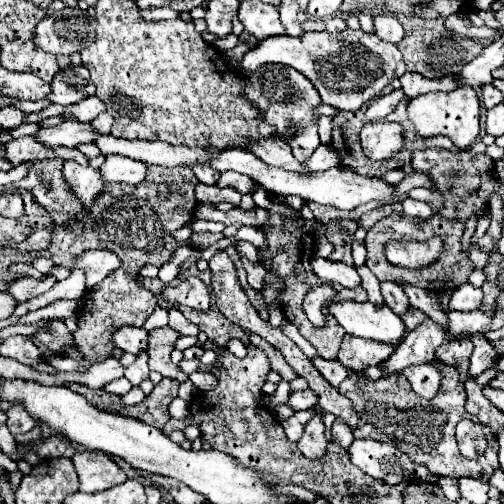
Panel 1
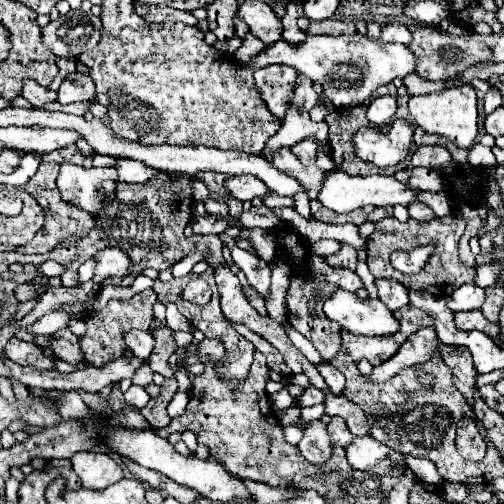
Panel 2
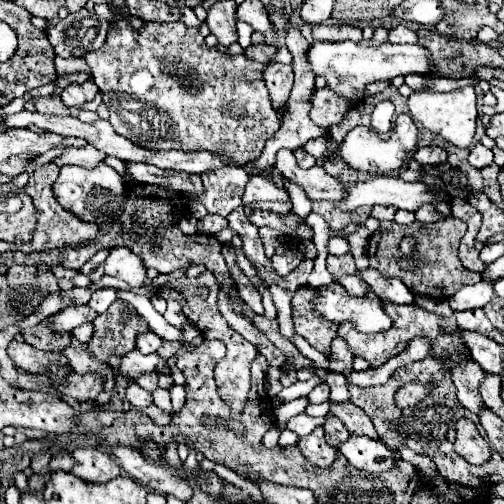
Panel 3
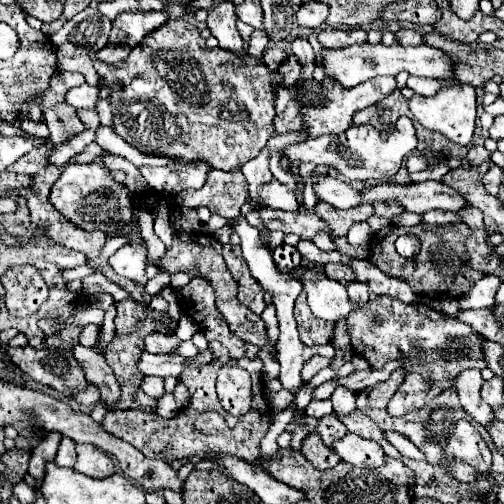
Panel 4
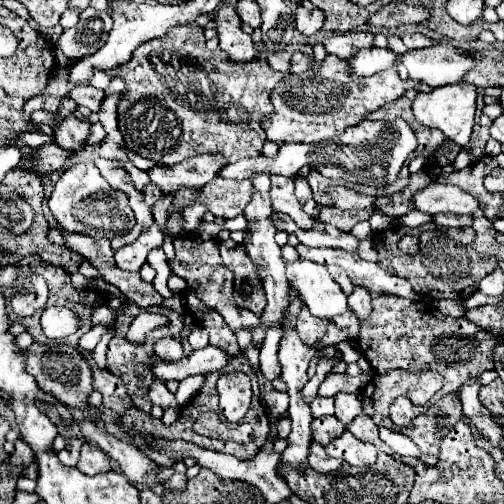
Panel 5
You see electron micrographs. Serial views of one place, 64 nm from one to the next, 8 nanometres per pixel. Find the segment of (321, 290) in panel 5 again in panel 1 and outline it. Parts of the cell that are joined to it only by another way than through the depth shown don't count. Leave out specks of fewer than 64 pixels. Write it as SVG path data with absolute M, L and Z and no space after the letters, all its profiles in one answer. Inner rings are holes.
M342 300L330 304L330 312L336 316L338 324L352 336L384 342L398 348L406 328L398 314L388 306L376 306L372 302L352 302Z

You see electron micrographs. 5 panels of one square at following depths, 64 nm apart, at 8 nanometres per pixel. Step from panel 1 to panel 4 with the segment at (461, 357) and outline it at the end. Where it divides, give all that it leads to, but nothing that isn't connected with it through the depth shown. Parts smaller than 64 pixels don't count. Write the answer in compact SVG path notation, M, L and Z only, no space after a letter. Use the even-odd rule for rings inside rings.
M470 368L460 372L460 376L456 376L454 386L458 390L458 398L464 412L470 414L482 426L486 426L494 418L494 414L492 414L492 408L488 408L488 404L480 396L482 382L484 382L482 374L476 372L476 368Z

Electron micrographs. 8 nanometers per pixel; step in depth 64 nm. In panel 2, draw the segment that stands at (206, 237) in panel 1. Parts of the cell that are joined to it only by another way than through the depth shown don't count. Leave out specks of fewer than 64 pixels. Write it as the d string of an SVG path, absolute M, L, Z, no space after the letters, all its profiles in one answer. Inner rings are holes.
M221 233L219 237L232 250L232 259L238 264L238 268L246 274L250 286L256 292L260 292L262 296L266 296L268 288L270 288L270 266L268 266L268 262L264 262L260 256L254 256L254 254L246 252L246 250L240 250L236 246L235 240L226 234Z

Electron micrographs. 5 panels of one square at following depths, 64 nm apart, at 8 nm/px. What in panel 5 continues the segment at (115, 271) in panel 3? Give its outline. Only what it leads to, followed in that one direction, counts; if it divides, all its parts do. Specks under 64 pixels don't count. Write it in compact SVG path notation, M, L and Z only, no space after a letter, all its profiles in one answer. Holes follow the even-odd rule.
M152 224L152 228L146 234L140 234L132 244L126 244L120 250L116 250L114 262L120 270L140 272L148 252L158 246L162 246L162 230L156 224Z

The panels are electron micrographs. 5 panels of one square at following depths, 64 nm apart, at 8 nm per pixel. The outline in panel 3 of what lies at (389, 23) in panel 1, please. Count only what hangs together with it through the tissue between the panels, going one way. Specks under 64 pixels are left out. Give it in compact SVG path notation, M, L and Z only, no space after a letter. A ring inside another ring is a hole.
M396 26L388 32L388 42L394 44L416 44L416 32L408 30L406 26Z

